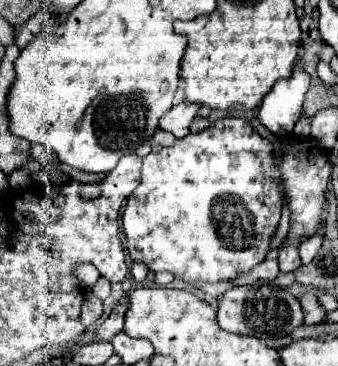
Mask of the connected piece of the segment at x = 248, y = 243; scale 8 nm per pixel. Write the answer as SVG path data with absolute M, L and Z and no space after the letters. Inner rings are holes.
M228 117L224 119L224 129L204 129L200 133L190 133L184 139L178 139L174 145L160 149L158 153L150 153L144 157L142 163L142 181L140 185L134 189L134 193L128 197L126 201L126 209L122 213L122 221L124 221L124 233L126 233L126 247L128 253L134 261L142 261L148 265L148 269L152 271L168 271L172 273L176 279L184 281L184 283L216 283L216 281L230 281L236 275L248 273L252 267L256 267L258 263L264 261L268 249L270 249L270 239L274 237L276 229L278 229L278 221L280 221L280 209L282 209L282 187L278 185L278 169L274 169L274 157L270 157L270 141L266 137L262 137L246 119L234 119Z

